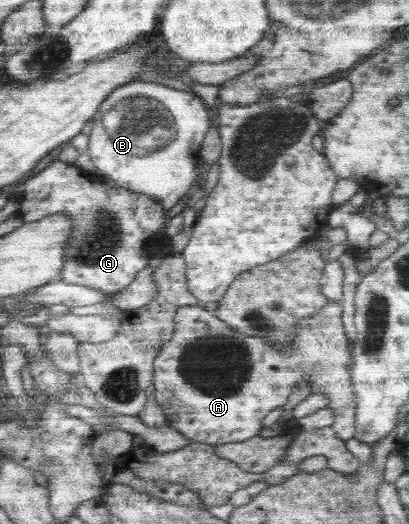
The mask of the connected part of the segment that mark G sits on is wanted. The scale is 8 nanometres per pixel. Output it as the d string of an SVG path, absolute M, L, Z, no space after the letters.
M57 158L49 166L33 177L23 181L23 194L19 200L17 216L25 223L37 222L46 216L68 214L73 217L73 238L66 244L66 267L59 275L63 282L72 285L88 286L101 292L119 292L129 287L140 271L147 267L149 242L167 222L166 211L161 203L152 201L149 195L131 192L123 187L112 187L103 178L85 173L76 165L65 164Z

